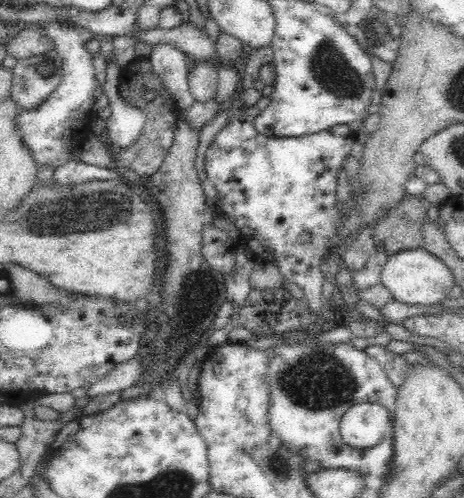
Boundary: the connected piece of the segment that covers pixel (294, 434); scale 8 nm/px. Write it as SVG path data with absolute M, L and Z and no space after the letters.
M283 343L267 352L269 352L270 358L266 376L268 377L270 397L272 397L268 420L270 428L277 434L277 437L280 437L289 449L298 451L303 457L306 457L307 461L319 461L323 468L353 469L360 471L363 476L375 475L381 480L385 479L389 461L393 457L393 438L387 437L379 445L361 449L349 446L340 434L342 415L351 405L363 402L383 405L393 424L397 390L389 381L379 362L366 354L363 349L355 349L349 343L337 343L337 345L325 343L313 343L313 345L291 343L291 345L287 345L287 343Z

